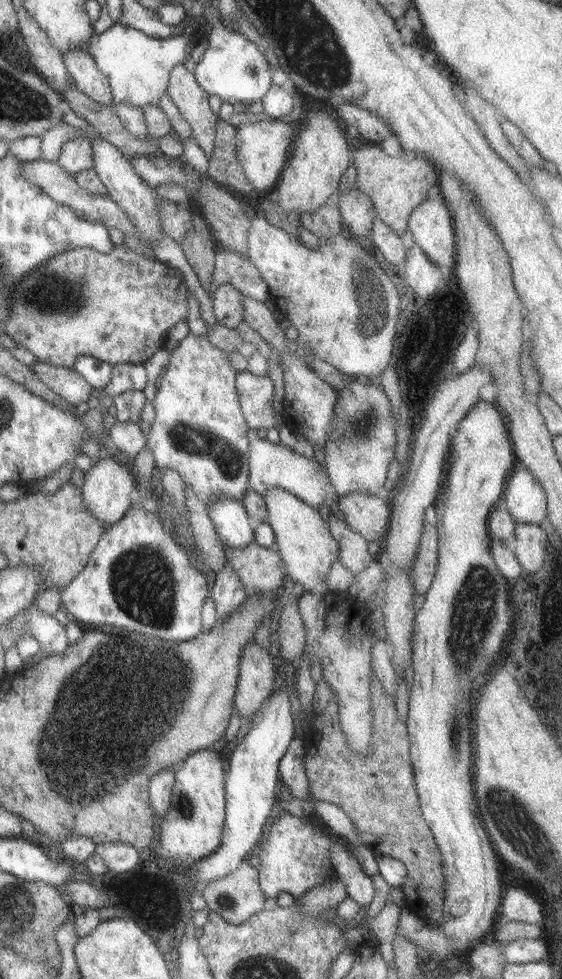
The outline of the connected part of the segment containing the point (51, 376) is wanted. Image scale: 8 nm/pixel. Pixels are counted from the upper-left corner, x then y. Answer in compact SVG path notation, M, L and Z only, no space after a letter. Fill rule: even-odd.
M37 360L31 365L31 370L38 380L44 382L50 390L60 395L68 403L76 405L79 402L86 402L91 396L93 387L73 368L56 366Z

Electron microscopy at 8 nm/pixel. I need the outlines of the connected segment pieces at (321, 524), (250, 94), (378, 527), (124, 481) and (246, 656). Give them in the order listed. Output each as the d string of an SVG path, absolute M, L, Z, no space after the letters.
M270 488L263 495L267 520L275 532L276 550L282 567L292 580L312 592L318 583L326 584L329 569L339 559L339 543L334 540L318 508L305 504L300 498L282 488Z
M223 22L212 27L207 39L208 49L204 52L202 61L194 68L198 85L209 95L216 94L222 102L228 102L229 108L235 102L244 105L262 100L273 86L273 72L268 67L268 60L260 45L249 41L246 35L231 29Z
M352 494L340 497L338 503L346 524L362 533L368 542L382 542L388 532L391 510L381 495Z
M101 455L98 462L85 473L85 482L80 488L88 511L104 524L113 525L124 518L124 514L135 504L137 481L128 466L119 464L113 456Z
M256 641L246 643L240 657L233 705L242 718L256 719L274 692L274 676L276 667L272 651Z

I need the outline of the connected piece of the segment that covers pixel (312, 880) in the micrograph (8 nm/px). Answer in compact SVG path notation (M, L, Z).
M280 812L278 822L268 824L258 844L261 852L257 869L262 893L267 898L276 898L281 892L288 892L292 897L300 898L312 887L330 881L335 874L330 860L330 845L336 841L332 830L315 815L304 820L291 813Z

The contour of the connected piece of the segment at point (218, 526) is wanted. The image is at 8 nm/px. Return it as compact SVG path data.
M222 496L207 506L207 512L218 536L230 548L246 548L255 542L254 522L242 501Z

